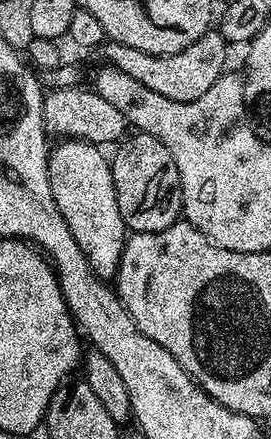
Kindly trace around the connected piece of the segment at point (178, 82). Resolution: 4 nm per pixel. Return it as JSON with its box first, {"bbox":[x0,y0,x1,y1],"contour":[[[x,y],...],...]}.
{"bbox":[101,29,229,101],"contour":[[[209,29],[193,45],[181,49],[181,53],[172,55],[154,55],[141,53],[141,49],[133,49],[129,45],[121,45],[110,41],[104,42],[101,54],[110,66],[121,69],[121,73],[129,73],[129,77],[141,81],[153,93],[161,93],[161,97],[173,97],[173,101],[197,101],[201,93],[207,92],[228,70],[227,50],[229,44],[217,29]]]}

